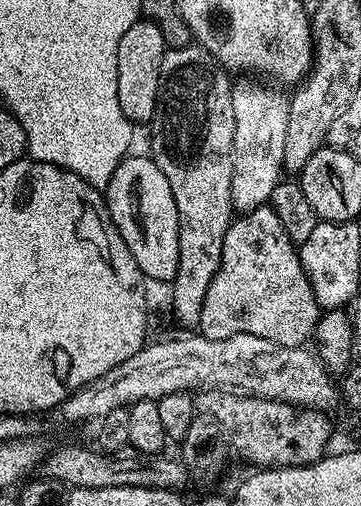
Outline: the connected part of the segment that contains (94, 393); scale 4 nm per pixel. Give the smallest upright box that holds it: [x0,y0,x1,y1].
[58,334,338,420]

